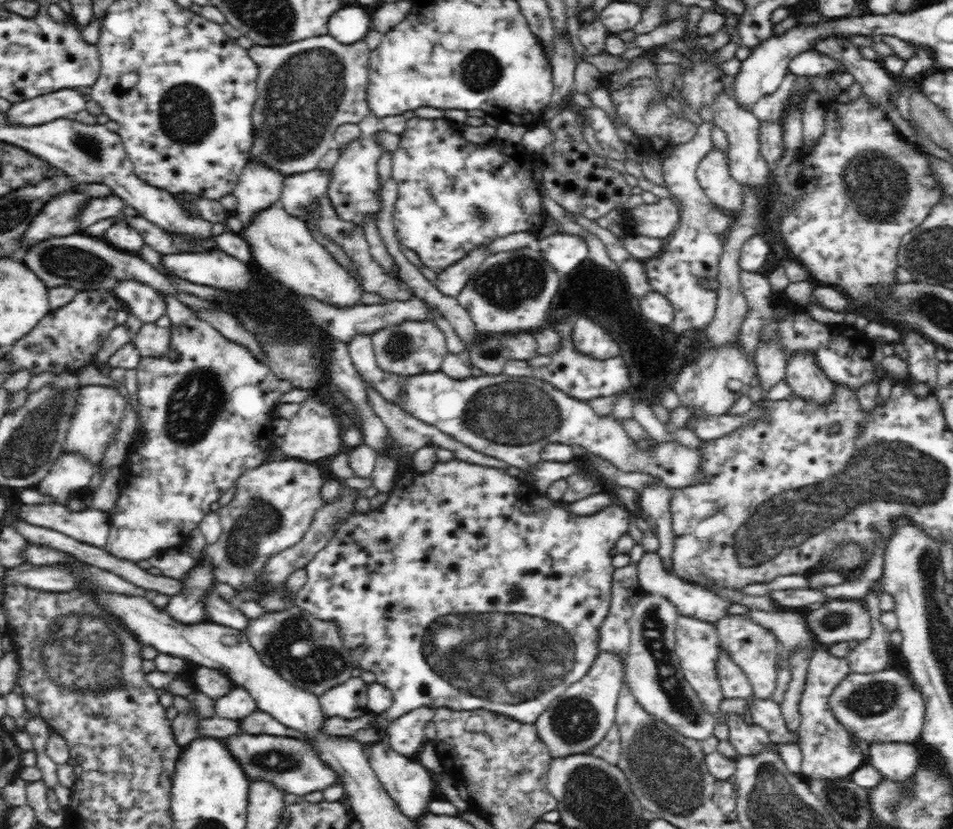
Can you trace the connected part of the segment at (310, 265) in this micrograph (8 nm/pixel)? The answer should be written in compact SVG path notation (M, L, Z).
M274 204L258 213L249 229L242 231L240 236L249 244L254 262L293 292L336 307L360 305L364 296L361 284L316 242L304 220L294 220L282 207Z

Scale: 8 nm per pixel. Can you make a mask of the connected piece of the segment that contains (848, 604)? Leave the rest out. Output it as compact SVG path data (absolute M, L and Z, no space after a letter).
M838 600L806 614L808 629L821 649L839 642L864 641L870 637L870 613L864 601Z

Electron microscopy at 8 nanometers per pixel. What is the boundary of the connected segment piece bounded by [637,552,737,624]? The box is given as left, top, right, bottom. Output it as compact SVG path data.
M645 553L642 559L640 559L637 570L638 578L640 578L640 587L642 587L646 594L664 596L664 598L668 599L668 601L676 607L680 615L687 615L690 616L690 618L704 620L706 623L717 624L718 620L726 618L726 615L729 614L729 609L734 604L737 604L719 596L713 591L695 586L694 584L689 584L673 573L669 574L668 572L664 572L662 562L657 553Z

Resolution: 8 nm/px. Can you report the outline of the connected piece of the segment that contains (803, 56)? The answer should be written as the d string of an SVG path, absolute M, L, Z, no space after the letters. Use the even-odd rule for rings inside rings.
M817 50L804 51L790 60L788 73L798 77L829 76L838 68L838 61Z

